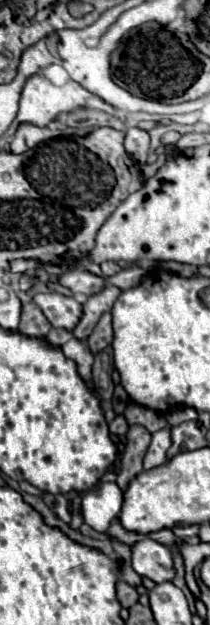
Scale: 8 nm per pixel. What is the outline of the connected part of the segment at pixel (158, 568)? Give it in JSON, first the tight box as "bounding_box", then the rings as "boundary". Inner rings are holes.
{"bounding_box":[132,538,176,582],"boundary":[[[146,538],[132,546],[132,566],[140,576],[160,582],[170,582],[176,576],[174,558],[168,546]]]}

